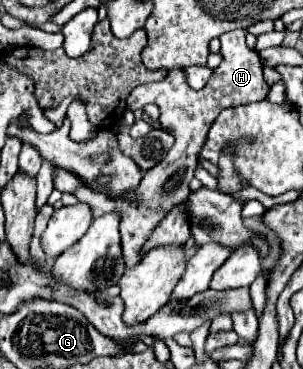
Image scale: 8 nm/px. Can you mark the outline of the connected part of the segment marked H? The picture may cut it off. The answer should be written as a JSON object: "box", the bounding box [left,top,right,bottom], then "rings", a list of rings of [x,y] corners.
{"box":[76,29,268,269],"rings":[[[236,29],[228,31],[226,37],[222,35],[223,60],[212,73],[208,85],[204,89],[192,89],[186,81],[184,69],[172,69],[164,81],[148,83],[136,87],[128,97],[128,109],[136,111],[142,109],[146,103],[156,103],[160,107],[160,125],[164,131],[176,137],[174,147],[168,151],[168,155],[146,175],[142,177],[140,185],[132,191],[124,191],[124,197],[120,195],[108,195],[94,189],[78,189],[76,197],[78,201],[88,201],[96,213],[110,213],[120,211],[122,223],[120,223],[120,235],[122,235],[122,253],[124,263],[128,269],[136,267],[140,263],[140,249],[148,241],[148,235],[158,227],[158,223],[178,205],[182,203],[192,191],[190,181],[194,177],[194,169],[198,165],[198,153],[204,145],[204,139],[208,135],[210,125],[218,117],[218,113],[224,107],[236,107],[236,105],[248,105],[266,99],[268,85],[264,83],[263,65],[259,55],[248,49],[246,45],[246,31]]]}

